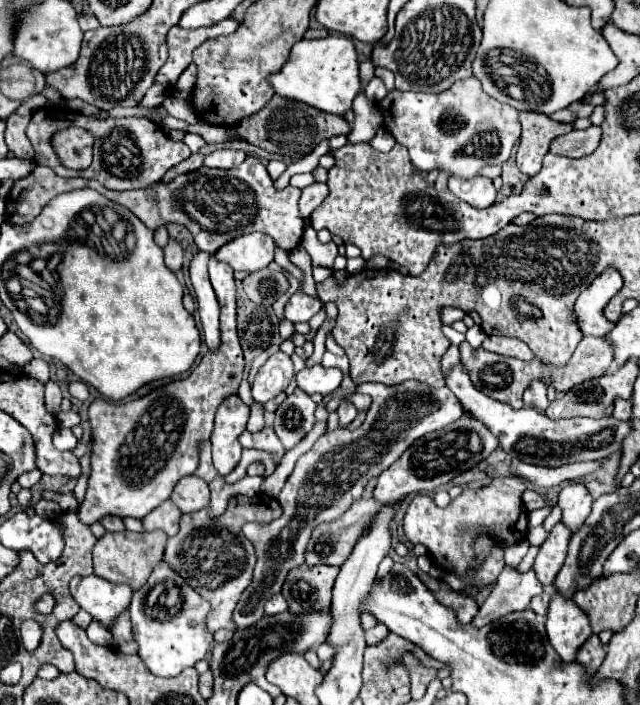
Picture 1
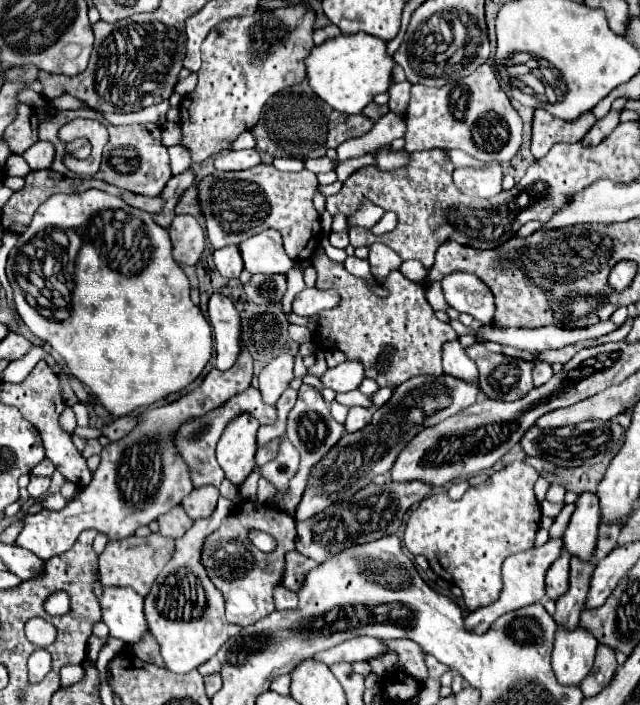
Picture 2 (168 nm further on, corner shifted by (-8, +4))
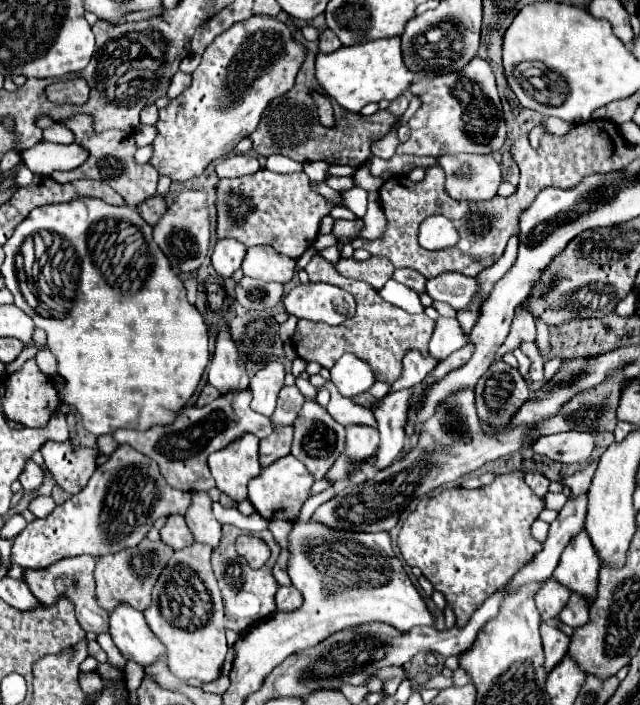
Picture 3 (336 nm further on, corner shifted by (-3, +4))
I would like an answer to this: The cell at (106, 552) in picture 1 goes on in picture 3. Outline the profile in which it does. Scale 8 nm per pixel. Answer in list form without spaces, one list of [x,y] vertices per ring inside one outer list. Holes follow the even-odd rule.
[[[142,539],[136,547],[128,547],[122,549],[118,553],[112,555],[104,555],[98,557],[96,561],[96,569],[94,569],[94,577],[96,577],[96,597],[98,603],[110,613],[110,609],[114,609],[114,605],[126,601],[130,603],[134,609],[144,611],[150,605],[150,591],[154,587],[154,581],[158,579],[160,571],[164,569],[166,561],[172,557],[174,549],[170,549],[166,543],[158,541],[152,543],[148,539]]]

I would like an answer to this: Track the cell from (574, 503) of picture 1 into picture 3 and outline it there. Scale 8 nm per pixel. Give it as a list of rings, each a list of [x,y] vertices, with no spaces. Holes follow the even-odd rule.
[[[582,529],[566,545],[560,563],[554,571],[554,579],[566,585],[570,591],[578,591],[584,597],[594,599],[598,585],[598,569],[600,569],[598,553],[590,537],[586,535],[586,529]]]

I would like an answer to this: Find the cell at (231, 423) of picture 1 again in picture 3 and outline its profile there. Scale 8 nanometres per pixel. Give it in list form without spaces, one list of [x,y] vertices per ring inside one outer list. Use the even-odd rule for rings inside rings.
[[[246,433],[208,457],[216,487],[222,493],[230,495],[234,501],[242,501],[248,497],[246,485],[260,473],[258,441],[260,439],[254,433]]]

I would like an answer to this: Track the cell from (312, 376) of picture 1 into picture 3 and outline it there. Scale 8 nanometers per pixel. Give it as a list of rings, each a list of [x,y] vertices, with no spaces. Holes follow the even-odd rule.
[[[346,353],[330,369],[330,381],[336,385],[336,389],[344,397],[356,397],[356,395],[368,391],[376,379],[374,379],[372,369],[366,367],[364,361]]]

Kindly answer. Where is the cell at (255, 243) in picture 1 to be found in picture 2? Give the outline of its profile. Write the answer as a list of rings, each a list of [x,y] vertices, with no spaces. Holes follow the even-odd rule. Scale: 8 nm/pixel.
[[[267,229],[263,233],[249,237],[239,245],[239,249],[245,261],[245,269],[249,273],[285,275],[295,265],[291,257],[287,257],[283,249],[283,241],[275,229]]]

